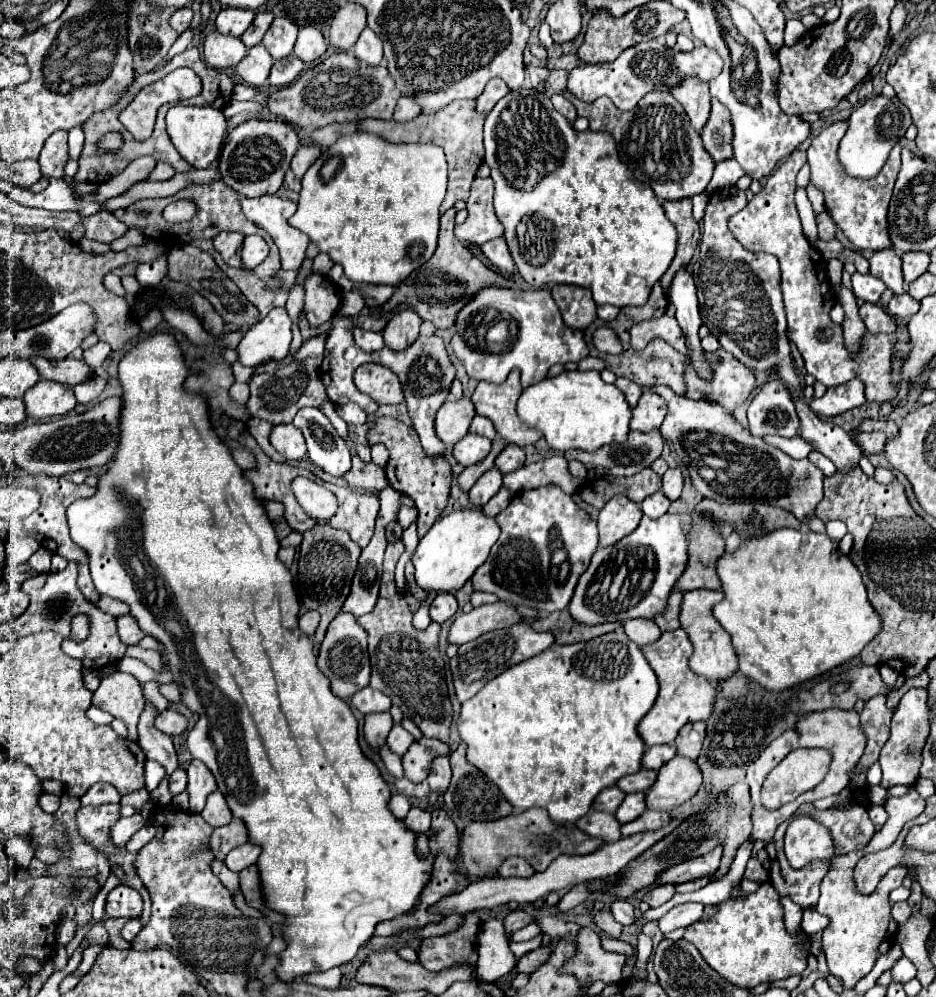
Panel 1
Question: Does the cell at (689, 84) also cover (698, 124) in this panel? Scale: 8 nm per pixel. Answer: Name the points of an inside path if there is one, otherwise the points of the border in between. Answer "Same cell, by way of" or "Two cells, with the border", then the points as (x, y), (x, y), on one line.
Same cell, by way of (692, 104)

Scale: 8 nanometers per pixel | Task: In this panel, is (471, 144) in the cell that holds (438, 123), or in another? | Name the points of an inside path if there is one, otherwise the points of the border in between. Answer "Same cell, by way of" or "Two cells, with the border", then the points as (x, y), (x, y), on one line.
Same cell, by way of (458, 125)

